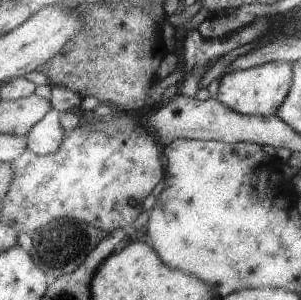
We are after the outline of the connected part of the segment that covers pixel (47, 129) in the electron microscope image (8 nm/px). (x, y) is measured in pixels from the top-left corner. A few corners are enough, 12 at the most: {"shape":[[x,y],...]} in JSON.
{"shape":[[51,112],[28,134],[38,155],[57,154],[65,144],[63,113]]}

